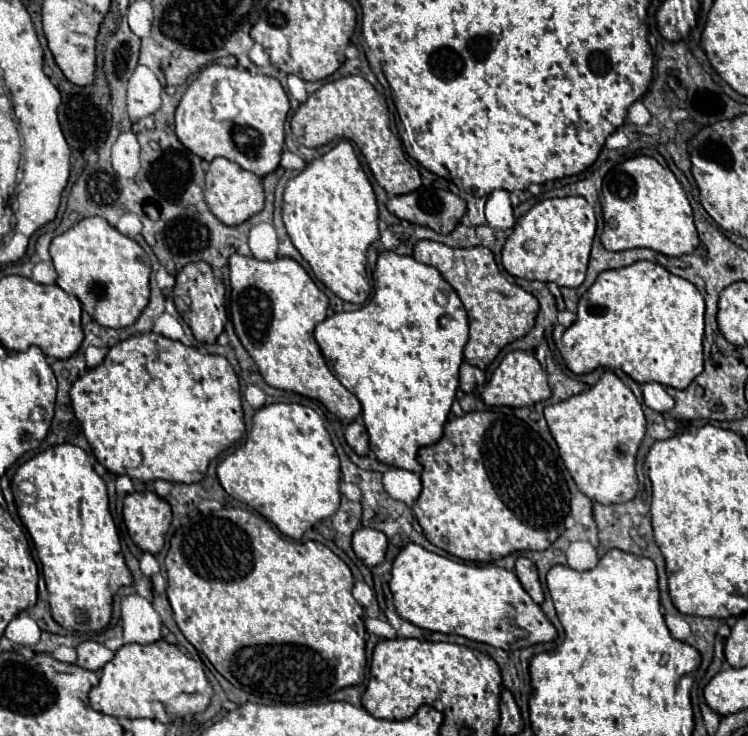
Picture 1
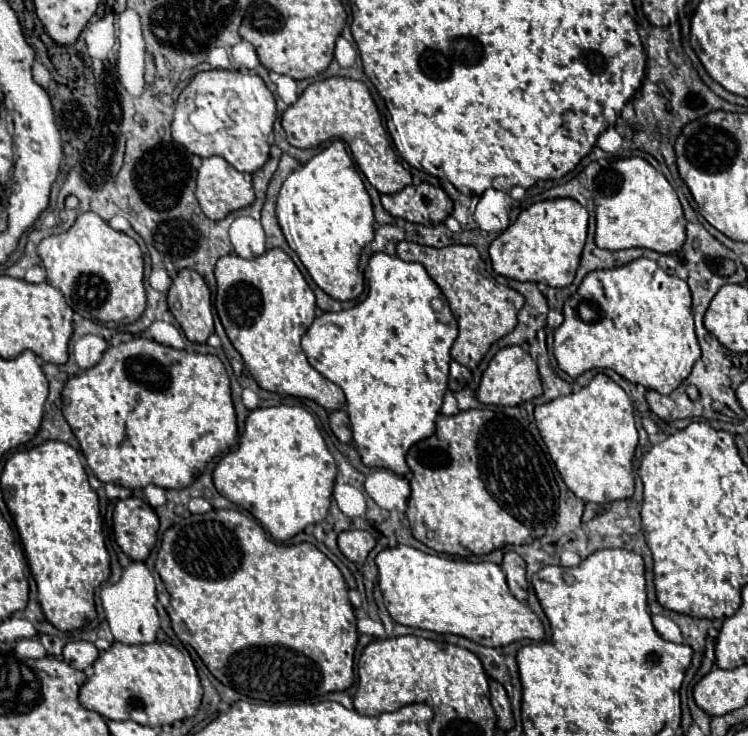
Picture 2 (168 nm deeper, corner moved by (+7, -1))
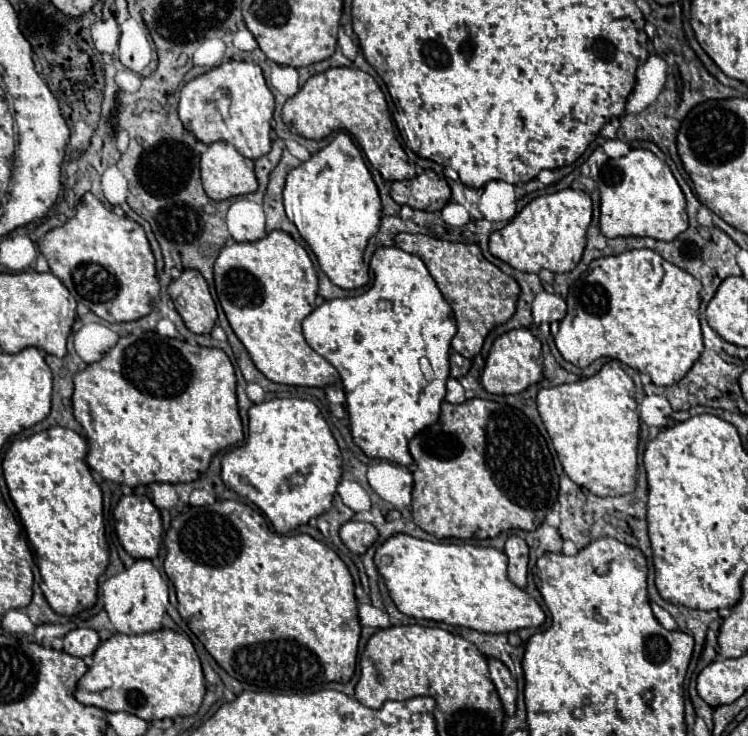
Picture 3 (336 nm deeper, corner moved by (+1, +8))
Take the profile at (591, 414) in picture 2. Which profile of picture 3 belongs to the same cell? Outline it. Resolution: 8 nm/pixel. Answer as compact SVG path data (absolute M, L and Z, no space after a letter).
M605 363L599 373L575 383L539 389L537 409L571 481L599 497L625 495L635 489L639 415L635 385L619 363Z

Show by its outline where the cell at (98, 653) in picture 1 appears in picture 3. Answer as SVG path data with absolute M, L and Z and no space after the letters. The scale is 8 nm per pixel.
M73 629L63 637L63 651L73 657L87 657L93 655L93 651L99 645L99 635L93 629Z

